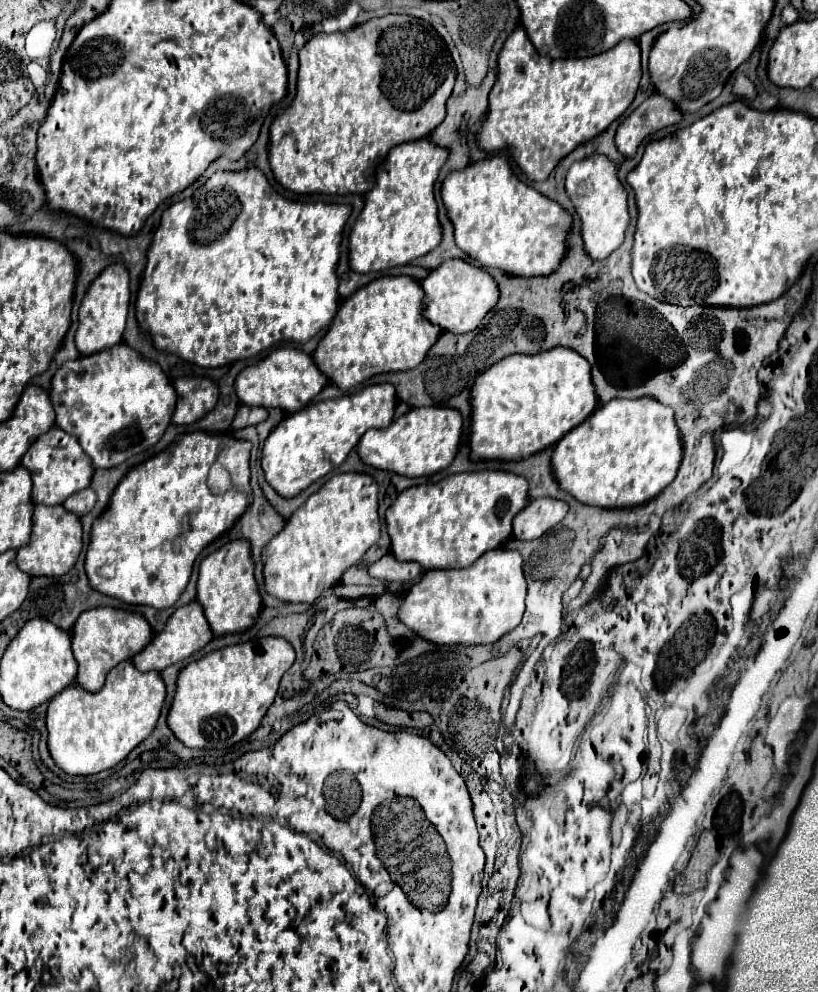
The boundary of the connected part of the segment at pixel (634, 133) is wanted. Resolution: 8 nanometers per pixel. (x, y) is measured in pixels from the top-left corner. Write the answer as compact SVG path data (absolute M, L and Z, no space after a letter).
M652 94L644 100L630 116L626 116L614 136L614 142L622 156L630 158L636 154L638 144L666 126L678 124L682 120L682 112L674 108L674 104L664 94Z

